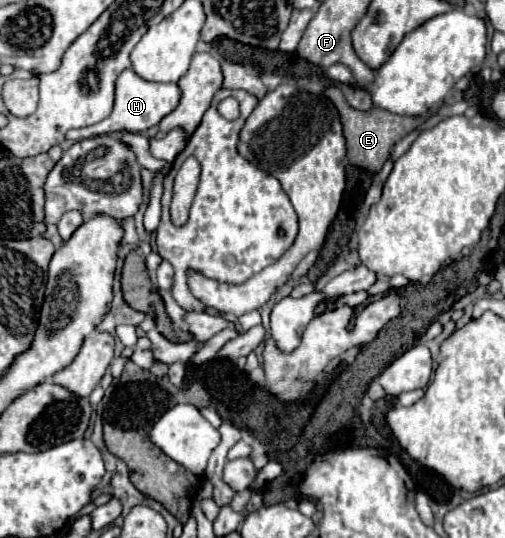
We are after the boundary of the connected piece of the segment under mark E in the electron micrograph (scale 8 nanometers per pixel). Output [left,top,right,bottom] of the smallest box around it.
[324,85,426,173]

